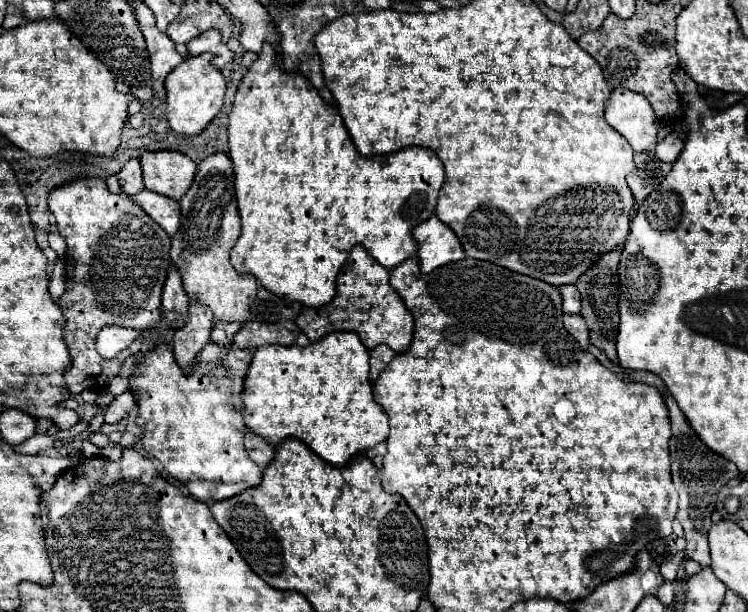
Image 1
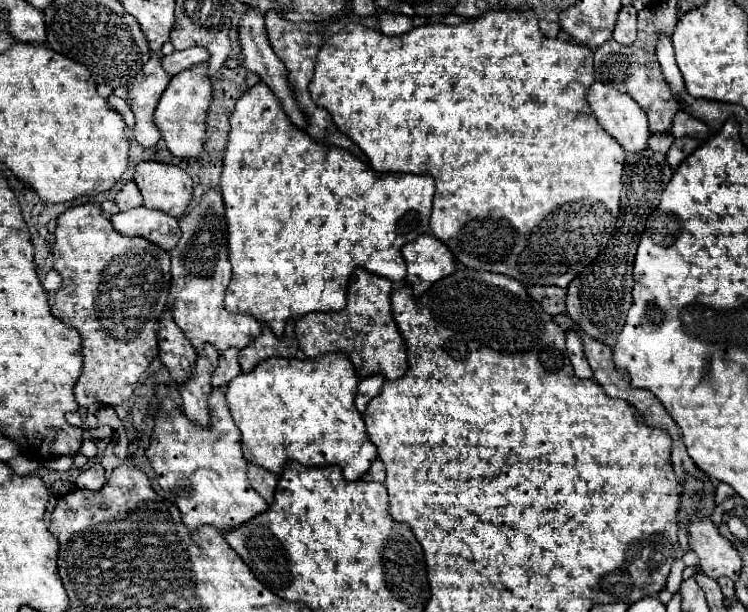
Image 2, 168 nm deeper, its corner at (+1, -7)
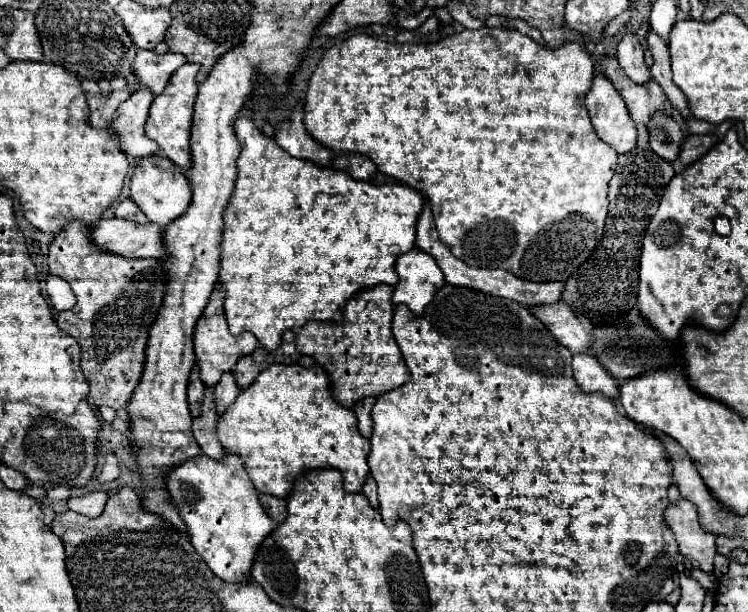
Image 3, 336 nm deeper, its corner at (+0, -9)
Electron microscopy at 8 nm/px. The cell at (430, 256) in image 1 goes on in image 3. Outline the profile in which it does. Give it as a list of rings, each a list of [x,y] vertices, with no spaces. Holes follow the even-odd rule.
[[[418,247],[400,255],[396,261],[396,273],[400,281],[394,287],[392,301],[408,305],[408,309],[416,315],[422,313],[422,309],[432,301],[434,293],[446,283],[434,257]]]

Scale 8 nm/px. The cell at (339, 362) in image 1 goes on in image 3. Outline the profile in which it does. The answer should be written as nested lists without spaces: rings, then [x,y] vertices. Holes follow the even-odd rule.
[[[282,363],[270,365],[266,371],[258,375],[252,387],[242,389],[232,407],[228,407],[224,415],[220,415],[216,431],[224,449],[238,453],[244,459],[248,477],[252,479],[254,487],[262,493],[270,493],[276,497],[286,497],[292,491],[292,483],[298,473],[328,467],[338,469],[344,475],[344,489],[350,493],[360,493],[362,483],[370,473],[366,461],[370,443],[364,435],[360,435],[354,411],[332,399],[332,387],[328,387],[328,373],[318,365],[312,365],[308,369],[300,365]]]

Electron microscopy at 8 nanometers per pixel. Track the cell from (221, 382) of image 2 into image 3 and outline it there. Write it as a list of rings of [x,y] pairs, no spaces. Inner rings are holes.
[[[228,373],[228,375],[222,375],[220,383],[216,383],[216,387],[214,387],[214,389],[216,389],[216,391],[214,391],[216,413],[218,413],[218,415],[222,415],[222,413],[226,411],[226,407],[228,407],[228,405],[238,397],[240,387],[238,387],[238,383],[236,383],[234,375],[232,375],[232,373]]]

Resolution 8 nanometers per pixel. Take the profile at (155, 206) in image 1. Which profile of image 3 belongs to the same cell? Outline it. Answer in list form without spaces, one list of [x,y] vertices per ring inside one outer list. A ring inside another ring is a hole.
[[[100,219],[92,231],[92,239],[104,251],[124,257],[156,257],[166,255],[162,227],[154,223],[132,223],[128,219]]]

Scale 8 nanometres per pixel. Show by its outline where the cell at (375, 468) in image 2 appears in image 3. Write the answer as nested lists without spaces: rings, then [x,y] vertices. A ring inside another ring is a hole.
[[[372,475],[366,477],[366,483],[362,487],[362,493],[370,499],[370,505],[372,507],[378,507],[378,495],[376,495],[376,481],[372,479]]]

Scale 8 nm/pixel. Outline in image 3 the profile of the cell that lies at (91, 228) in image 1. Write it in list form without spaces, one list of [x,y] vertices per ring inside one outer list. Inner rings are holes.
[[[70,221],[64,229],[54,237],[48,253],[48,271],[66,279],[76,295],[76,305],[68,311],[58,313],[56,323],[72,335],[82,347],[82,373],[88,379],[90,395],[88,403],[92,407],[112,407],[122,409],[128,405],[134,389],[140,383],[146,363],[146,345],[148,331],[156,321],[156,315],[162,307],[166,293],[166,271],[164,263],[158,259],[124,259],[120,255],[112,255],[96,247],[90,237],[92,227],[82,221]]]

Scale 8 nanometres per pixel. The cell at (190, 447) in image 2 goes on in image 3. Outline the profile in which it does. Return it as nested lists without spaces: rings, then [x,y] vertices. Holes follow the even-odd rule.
[[[202,453],[196,459],[170,467],[166,473],[166,491],[178,507],[190,541],[206,565],[224,581],[238,583],[246,579],[260,541],[278,523],[260,507],[258,491],[244,471],[244,461],[232,453],[226,453],[224,459],[212,459]]]

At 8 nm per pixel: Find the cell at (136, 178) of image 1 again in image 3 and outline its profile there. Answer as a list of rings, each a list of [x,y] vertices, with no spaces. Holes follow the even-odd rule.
[[[122,199],[116,207],[116,217],[122,217],[122,219],[132,219],[136,223],[146,223],[146,215],[140,211],[140,207],[136,207],[136,203],[132,203],[132,199]]]

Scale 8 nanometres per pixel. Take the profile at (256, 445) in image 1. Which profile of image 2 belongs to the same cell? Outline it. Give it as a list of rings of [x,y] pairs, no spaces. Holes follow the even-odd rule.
[[[249,465],[249,481],[251,487],[271,505],[277,489],[277,477],[273,473],[267,473],[265,469],[259,469],[257,465]]]

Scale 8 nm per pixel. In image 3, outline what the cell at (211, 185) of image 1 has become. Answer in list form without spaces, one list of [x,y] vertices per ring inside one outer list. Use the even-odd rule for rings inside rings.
[[[216,283],[216,289],[212,291],[208,305],[202,311],[202,315],[200,315],[200,319],[198,319],[196,327],[194,327],[194,353],[196,353],[196,363],[200,367],[200,379],[206,385],[216,385],[220,381],[222,373],[234,371],[236,361],[242,355],[248,355],[248,353],[252,353],[258,347],[258,339],[254,335],[250,335],[248,331],[246,333],[240,333],[240,335],[232,335],[228,331],[226,317],[224,317],[224,297],[226,297],[224,287],[220,283]]]

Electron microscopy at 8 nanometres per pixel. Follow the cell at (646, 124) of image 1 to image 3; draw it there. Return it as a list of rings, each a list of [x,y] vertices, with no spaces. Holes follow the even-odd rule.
[[[598,73],[594,77],[584,103],[602,141],[612,145],[618,153],[628,153],[636,147],[636,123],[632,123],[624,99],[620,99],[618,91],[604,75]]]

